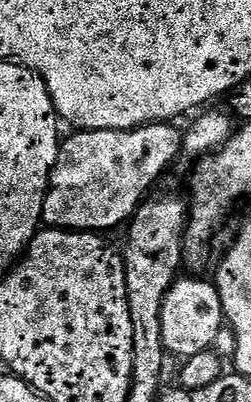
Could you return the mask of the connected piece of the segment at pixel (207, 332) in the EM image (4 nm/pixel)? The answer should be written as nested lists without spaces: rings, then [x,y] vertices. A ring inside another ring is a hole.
[[[202,277],[190,278],[194,279],[176,279],[161,306],[161,333],[165,347],[169,354],[182,359],[209,350],[218,329],[224,326],[222,302],[213,282],[198,279]]]

